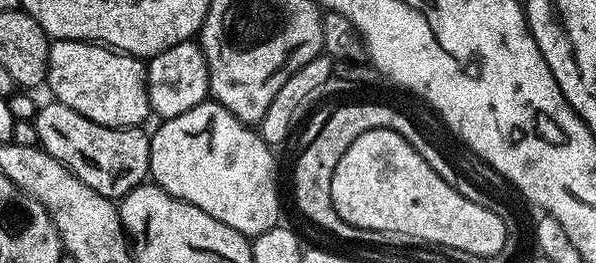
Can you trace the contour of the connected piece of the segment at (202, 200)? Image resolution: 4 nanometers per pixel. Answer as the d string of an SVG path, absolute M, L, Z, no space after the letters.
M205 102L186 110L186 114L178 114L174 118L164 120L161 128L151 133L148 142L148 170L151 179L162 190L166 190L174 198L185 200L190 206L198 206L198 210L206 210L210 218L218 218L218 222L226 222L226 226L234 226L242 235L255 238L262 235L266 230L277 227L280 220L280 188L276 185L276 160L272 157L273 149L261 138L259 131L255 127L242 123L230 110L226 110L215 102Z

